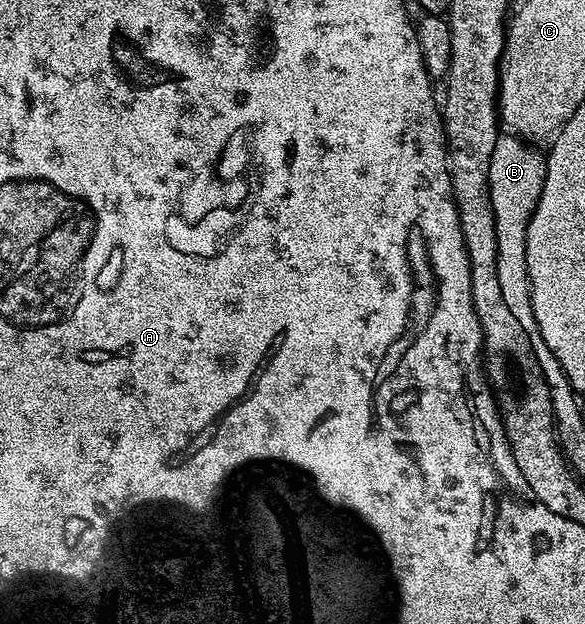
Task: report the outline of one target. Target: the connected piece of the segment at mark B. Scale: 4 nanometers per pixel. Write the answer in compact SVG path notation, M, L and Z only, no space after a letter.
M517 136L499 137L490 161L490 207L496 220L498 245L497 272L502 275L501 295L524 298L532 305L530 291L530 221L538 211L540 192L544 192L546 160L537 145Z

